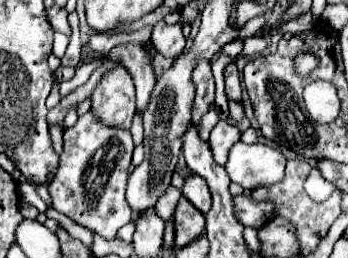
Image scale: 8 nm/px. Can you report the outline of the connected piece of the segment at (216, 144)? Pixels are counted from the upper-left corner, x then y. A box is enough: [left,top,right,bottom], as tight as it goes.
[209,121,241,165]

